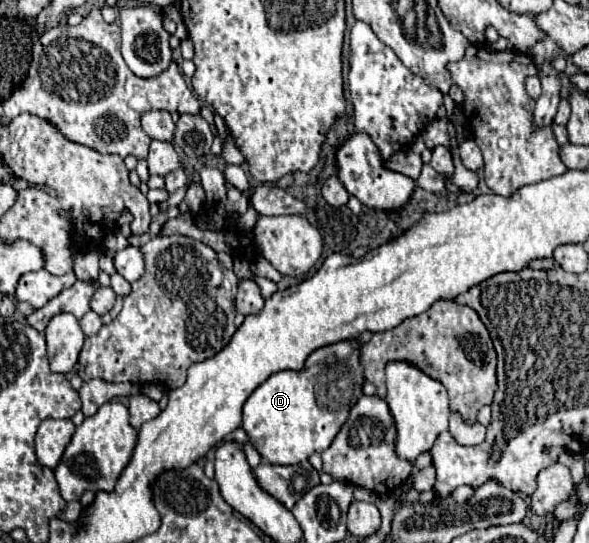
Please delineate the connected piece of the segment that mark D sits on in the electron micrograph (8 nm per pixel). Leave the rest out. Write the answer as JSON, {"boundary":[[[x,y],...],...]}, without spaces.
{"boundary":[[[358,339],[320,347],[310,355],[304,369],[278,371],[254,389],[244,403],[242,427],[264,461],[276,465],[302,463],[312,453],[322,453],[330,447],[348,419],[352,401],[356,403],[362,397],[362,385],[364,367],[360,363]]]}

